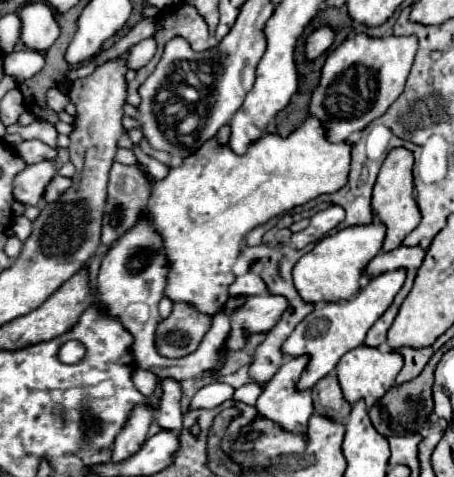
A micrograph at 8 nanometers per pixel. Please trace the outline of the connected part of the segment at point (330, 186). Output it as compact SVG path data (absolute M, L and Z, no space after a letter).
M307 118L301 128L286 138L277 134L263 134L263 138L249 146L245 156L233 154L229 146L221 148L213 138L205 142L193 156L185 158L181 166L171 168L169 176L153 184L153 194L147 206L153 218L153 228L165 242L165 258L169 262L165 296L173 304L185 302L205 316L215 316L221 312L229 300L227 288L235 282L231 268L241 252L247 232L275 216L289 212L295 206L301 206L321 194L333 194L345 186L351 160L349 152L349 144L331 144L323 138L323 128L317 118Z

